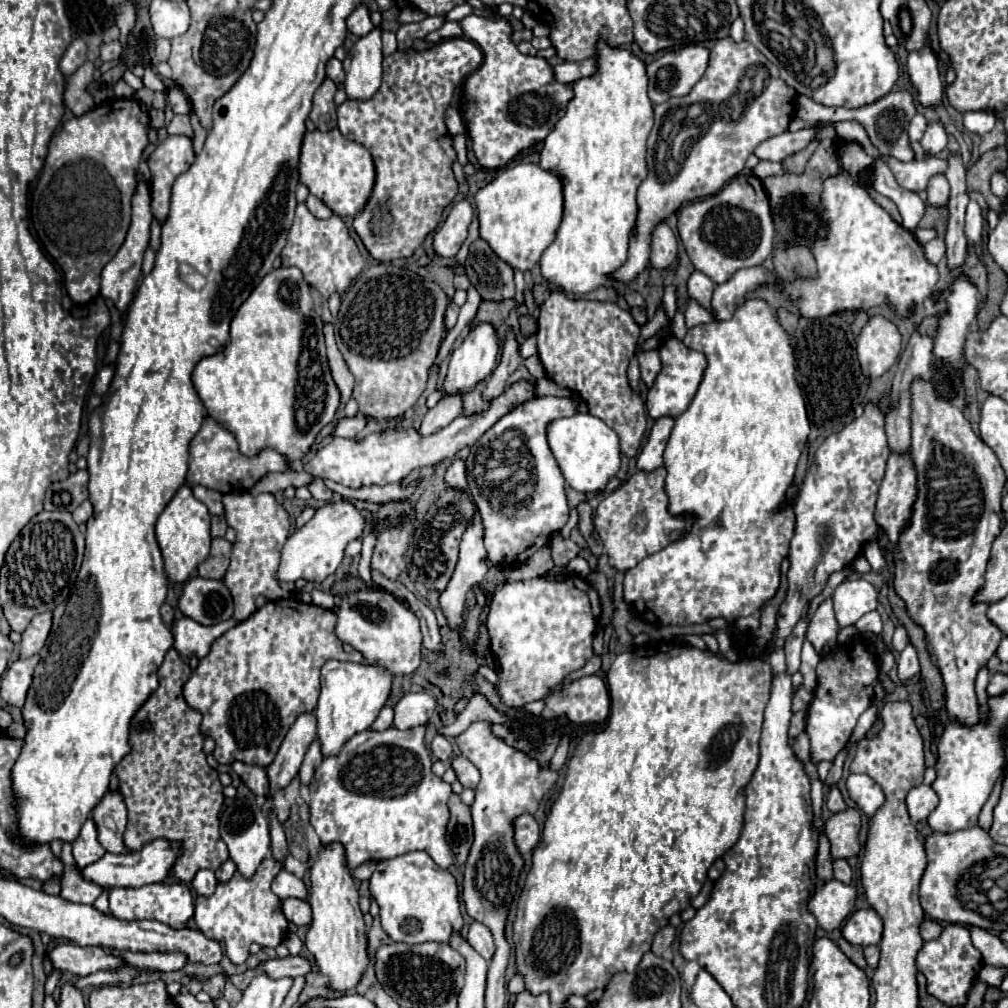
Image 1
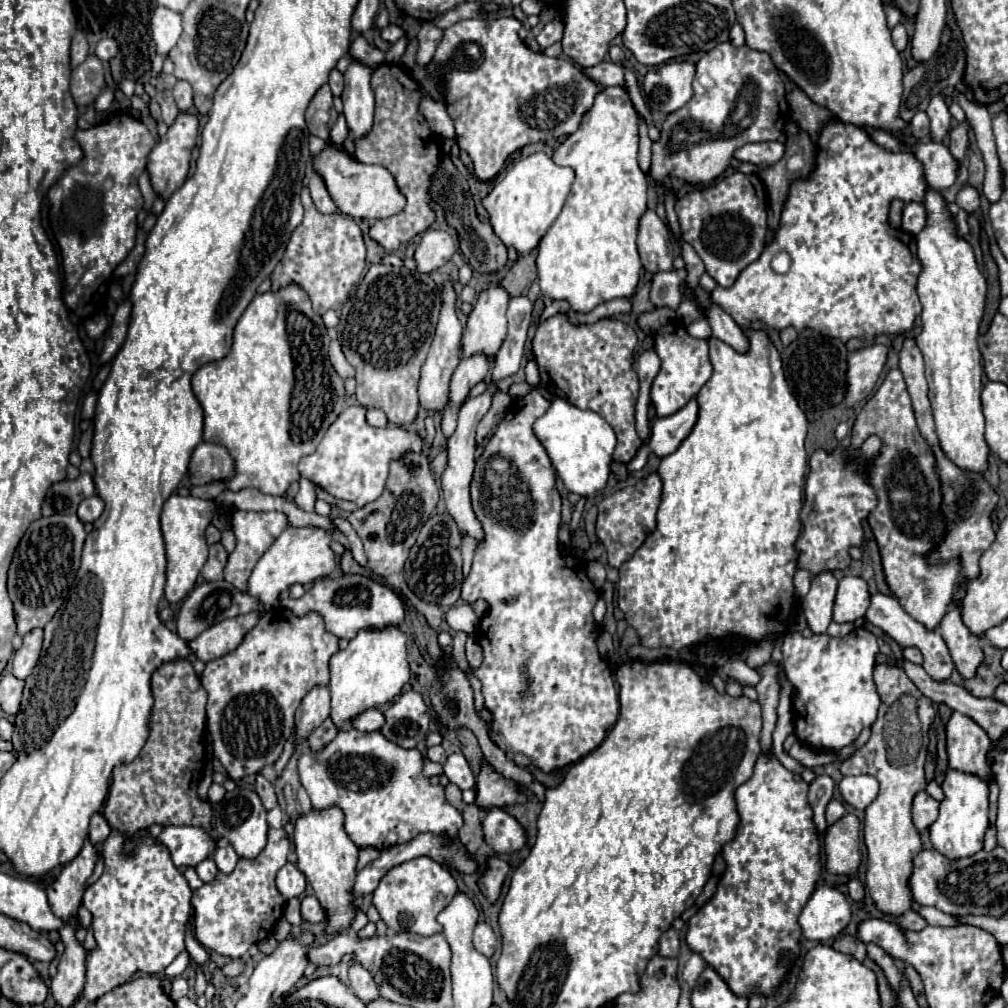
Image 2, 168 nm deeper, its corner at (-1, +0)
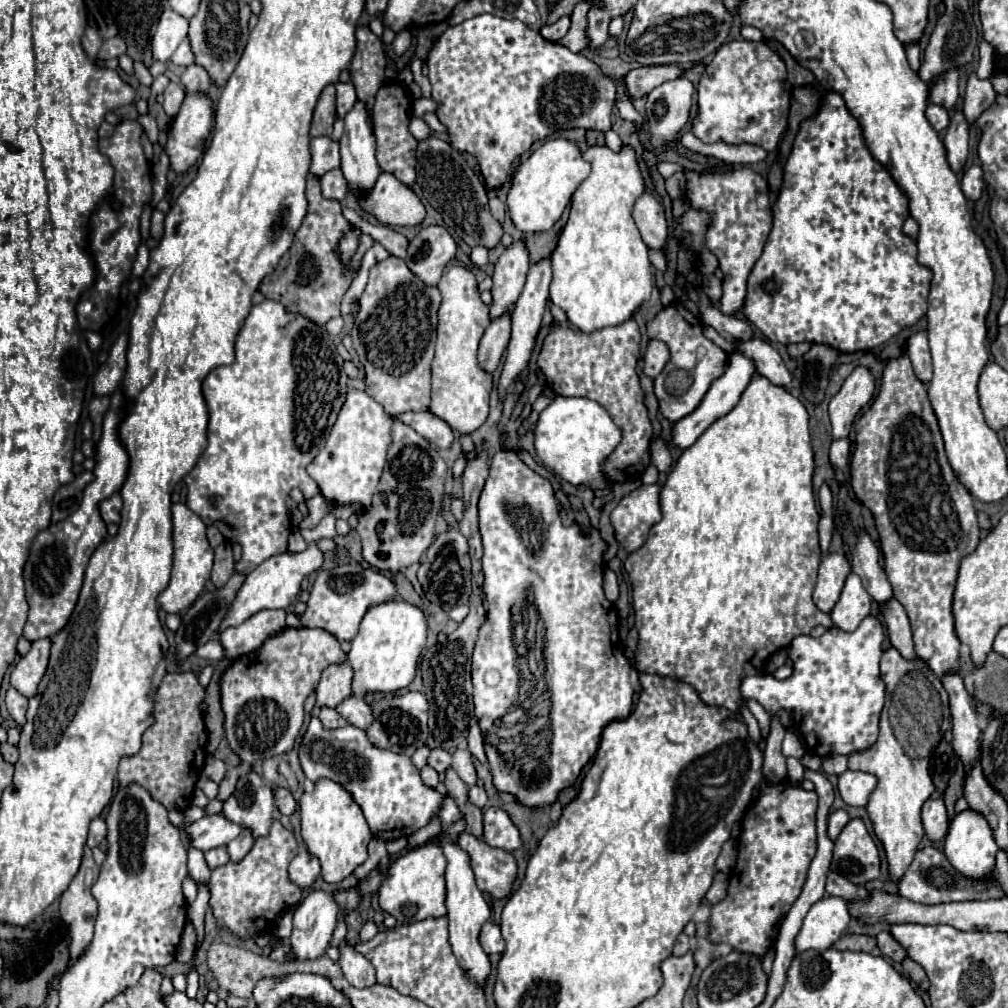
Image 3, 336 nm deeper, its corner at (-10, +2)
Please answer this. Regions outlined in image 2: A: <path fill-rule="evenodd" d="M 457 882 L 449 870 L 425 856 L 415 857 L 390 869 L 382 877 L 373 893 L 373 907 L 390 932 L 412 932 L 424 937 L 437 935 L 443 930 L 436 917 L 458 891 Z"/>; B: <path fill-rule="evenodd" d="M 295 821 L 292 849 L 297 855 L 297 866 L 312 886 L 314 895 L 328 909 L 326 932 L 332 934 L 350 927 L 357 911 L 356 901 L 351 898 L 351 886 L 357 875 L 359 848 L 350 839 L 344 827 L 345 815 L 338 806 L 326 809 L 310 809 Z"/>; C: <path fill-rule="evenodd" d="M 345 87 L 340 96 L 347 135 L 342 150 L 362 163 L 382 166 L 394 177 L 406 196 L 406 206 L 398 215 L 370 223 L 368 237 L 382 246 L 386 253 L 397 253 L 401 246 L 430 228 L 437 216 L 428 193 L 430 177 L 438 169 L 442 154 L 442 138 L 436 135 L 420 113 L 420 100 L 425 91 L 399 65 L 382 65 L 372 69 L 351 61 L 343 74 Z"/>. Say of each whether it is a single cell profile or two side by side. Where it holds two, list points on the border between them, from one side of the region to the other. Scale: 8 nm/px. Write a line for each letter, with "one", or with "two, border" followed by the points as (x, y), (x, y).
A: one
B: one
C: two, border (373, 70), (370, 76), (374, 99), (372, 126), (369, 133), (356, 142), (355, 157)

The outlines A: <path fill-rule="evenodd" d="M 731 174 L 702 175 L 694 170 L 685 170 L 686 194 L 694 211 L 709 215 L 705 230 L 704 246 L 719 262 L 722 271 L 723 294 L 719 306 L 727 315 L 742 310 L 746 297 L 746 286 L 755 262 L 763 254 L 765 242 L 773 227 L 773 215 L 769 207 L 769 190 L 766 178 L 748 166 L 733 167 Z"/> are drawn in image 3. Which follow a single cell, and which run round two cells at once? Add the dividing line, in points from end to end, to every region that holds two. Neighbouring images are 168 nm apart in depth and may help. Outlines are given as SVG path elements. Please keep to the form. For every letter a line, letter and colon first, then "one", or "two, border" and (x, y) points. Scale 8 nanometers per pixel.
A: one

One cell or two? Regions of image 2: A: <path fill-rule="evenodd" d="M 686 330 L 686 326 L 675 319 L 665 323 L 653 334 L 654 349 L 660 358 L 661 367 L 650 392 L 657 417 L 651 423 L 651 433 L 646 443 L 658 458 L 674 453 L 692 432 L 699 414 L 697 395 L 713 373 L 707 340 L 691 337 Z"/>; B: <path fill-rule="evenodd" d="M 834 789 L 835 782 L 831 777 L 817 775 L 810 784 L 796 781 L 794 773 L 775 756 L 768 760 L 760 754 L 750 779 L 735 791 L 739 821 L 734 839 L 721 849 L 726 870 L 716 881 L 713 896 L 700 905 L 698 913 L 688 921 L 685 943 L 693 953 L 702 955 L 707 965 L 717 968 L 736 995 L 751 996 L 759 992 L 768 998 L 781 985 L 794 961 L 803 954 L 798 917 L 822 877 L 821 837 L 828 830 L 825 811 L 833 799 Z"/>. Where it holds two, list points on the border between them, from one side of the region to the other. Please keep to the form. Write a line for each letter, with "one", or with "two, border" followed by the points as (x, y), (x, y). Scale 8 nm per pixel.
A: two, border (696, 397), (694, 396), (685, 405), (671, 414), (656, 417)
B: two, border (809, 784), (807, 800), (812, 810), (813, 825), (820, 838)

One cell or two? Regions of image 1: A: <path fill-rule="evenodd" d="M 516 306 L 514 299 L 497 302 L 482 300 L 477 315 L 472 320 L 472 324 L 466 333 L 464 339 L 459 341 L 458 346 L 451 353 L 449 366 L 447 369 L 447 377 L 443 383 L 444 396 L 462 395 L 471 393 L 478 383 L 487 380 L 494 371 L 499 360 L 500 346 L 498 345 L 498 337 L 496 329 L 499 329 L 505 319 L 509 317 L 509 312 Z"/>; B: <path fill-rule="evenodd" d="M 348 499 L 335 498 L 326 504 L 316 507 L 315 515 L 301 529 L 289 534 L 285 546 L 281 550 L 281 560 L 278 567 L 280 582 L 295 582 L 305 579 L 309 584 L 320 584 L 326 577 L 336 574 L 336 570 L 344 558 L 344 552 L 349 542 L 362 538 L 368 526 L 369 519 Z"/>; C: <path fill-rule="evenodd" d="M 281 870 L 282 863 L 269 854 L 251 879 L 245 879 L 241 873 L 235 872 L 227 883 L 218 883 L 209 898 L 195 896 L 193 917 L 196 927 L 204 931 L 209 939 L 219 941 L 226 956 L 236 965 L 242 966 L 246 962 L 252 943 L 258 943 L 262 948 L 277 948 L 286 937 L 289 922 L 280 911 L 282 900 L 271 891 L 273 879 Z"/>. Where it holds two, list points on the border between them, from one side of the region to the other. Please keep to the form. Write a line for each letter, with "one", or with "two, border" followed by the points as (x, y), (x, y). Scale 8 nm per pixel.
A: two, border (471, 325), (487, 322), (495, 330)
B: one
C: one

